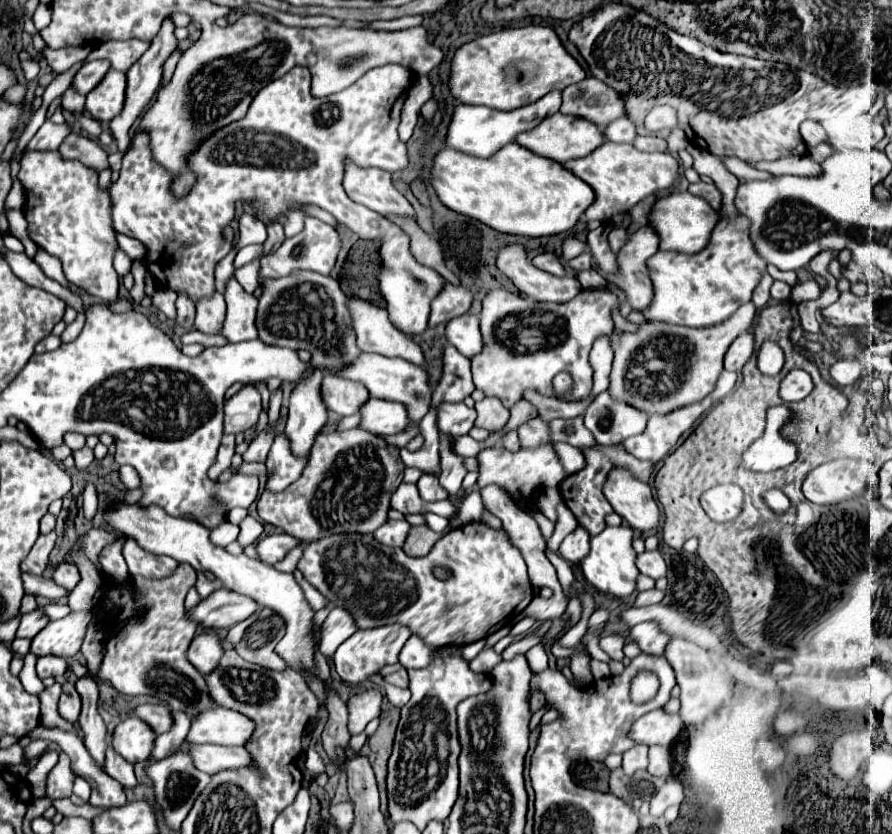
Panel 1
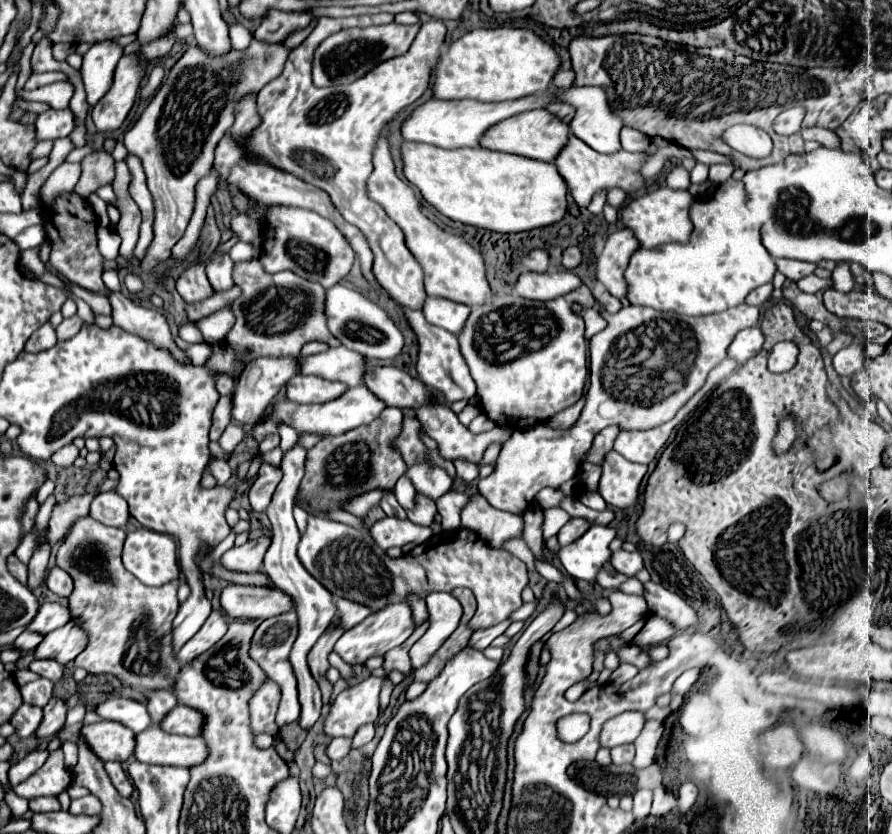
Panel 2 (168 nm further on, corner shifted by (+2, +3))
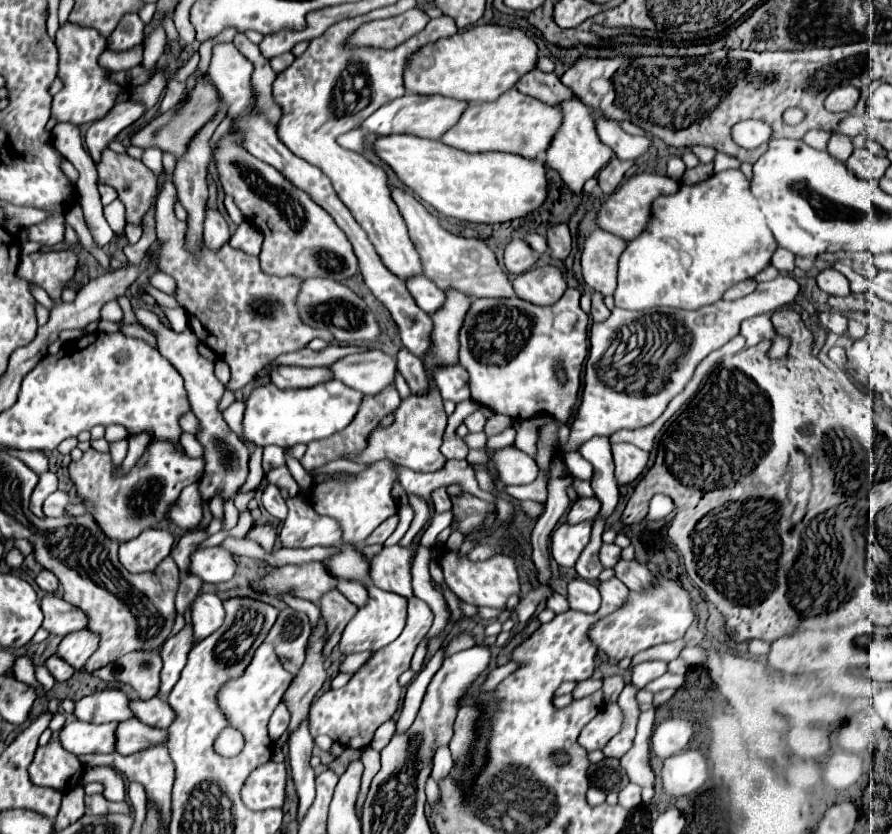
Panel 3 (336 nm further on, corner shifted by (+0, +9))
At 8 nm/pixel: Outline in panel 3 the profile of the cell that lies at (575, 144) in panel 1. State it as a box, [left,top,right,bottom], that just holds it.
[440,88,562,158]

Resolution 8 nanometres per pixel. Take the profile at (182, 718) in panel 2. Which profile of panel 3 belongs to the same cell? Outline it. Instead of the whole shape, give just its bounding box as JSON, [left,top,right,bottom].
[130,696,174,728]

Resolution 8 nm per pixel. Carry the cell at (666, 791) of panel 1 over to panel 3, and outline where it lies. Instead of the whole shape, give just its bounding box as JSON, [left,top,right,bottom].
[618,784,640,810]

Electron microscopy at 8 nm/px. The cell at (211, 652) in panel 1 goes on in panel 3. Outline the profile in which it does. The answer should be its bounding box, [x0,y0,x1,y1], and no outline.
[190,594,224,640]

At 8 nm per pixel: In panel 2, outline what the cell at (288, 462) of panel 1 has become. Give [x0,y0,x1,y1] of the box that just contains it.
[248,464,282,512]

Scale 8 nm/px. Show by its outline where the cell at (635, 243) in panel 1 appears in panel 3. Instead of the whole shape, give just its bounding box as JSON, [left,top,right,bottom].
[580,230,626,296]

